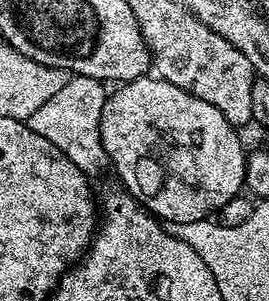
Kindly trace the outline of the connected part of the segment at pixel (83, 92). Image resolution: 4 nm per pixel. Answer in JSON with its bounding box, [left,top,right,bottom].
[25,75,111,177]

